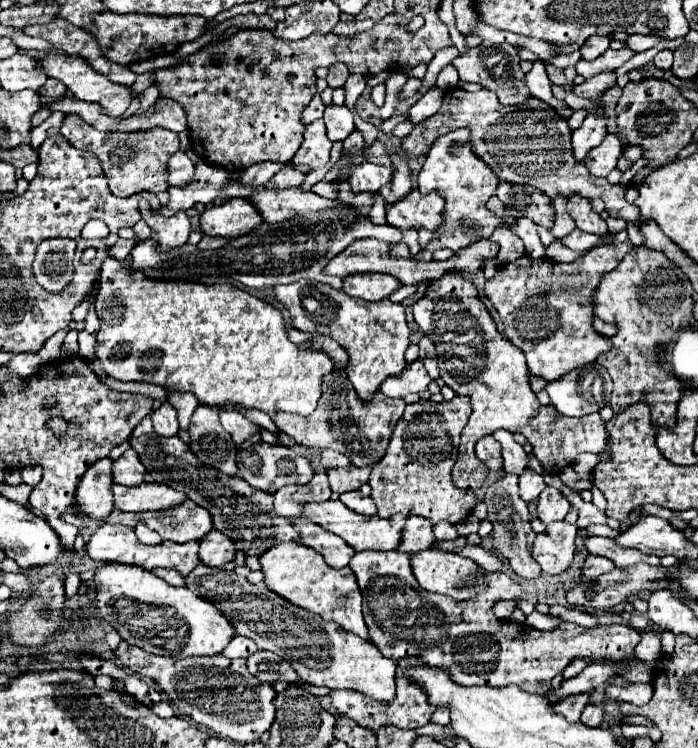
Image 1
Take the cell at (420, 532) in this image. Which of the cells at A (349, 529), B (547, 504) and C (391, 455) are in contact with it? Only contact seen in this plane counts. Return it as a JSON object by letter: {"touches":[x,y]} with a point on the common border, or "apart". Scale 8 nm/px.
{"A":{"touches":[401,533]},"B":"apart","C":{"touches":[424,516]}}

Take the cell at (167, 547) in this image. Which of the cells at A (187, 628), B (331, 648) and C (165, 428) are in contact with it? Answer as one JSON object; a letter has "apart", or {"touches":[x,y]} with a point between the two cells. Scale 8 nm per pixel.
{"A":{"touches":[129,564]},"B":{"touches":[192,570]},"C":"apart"}

